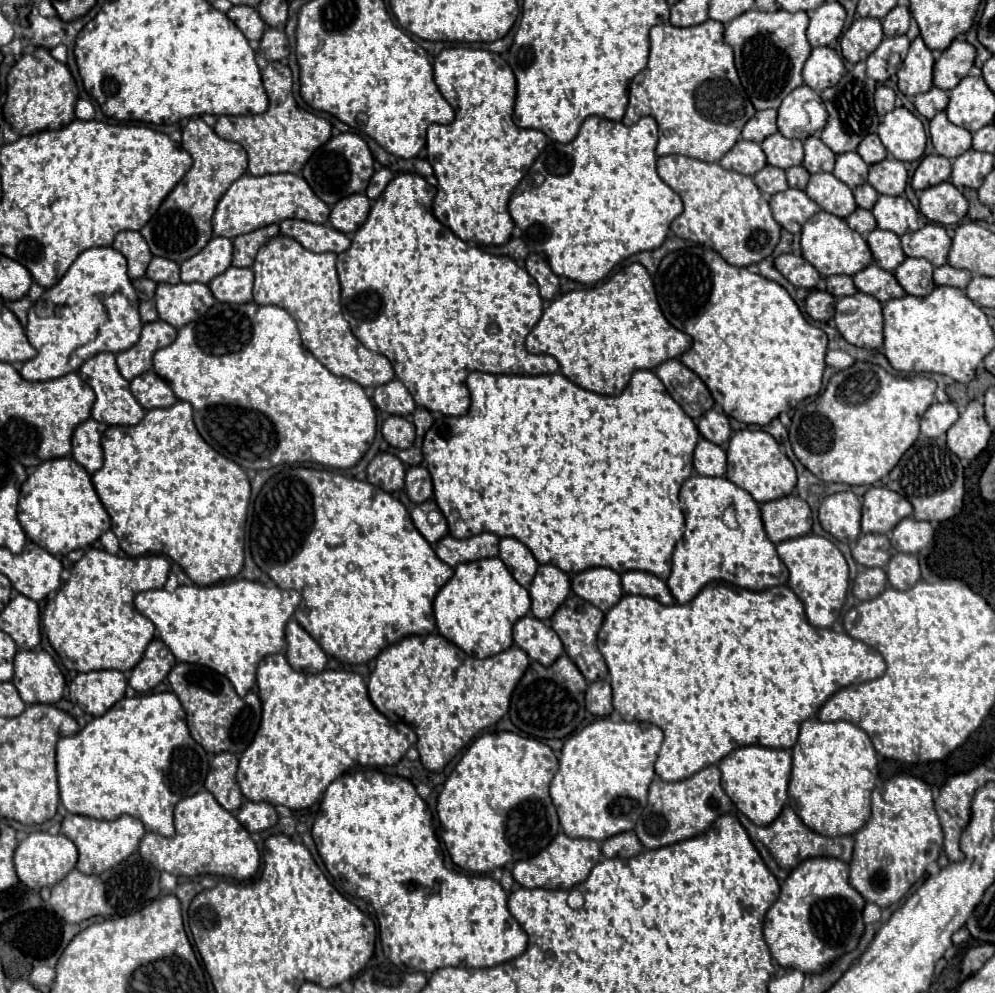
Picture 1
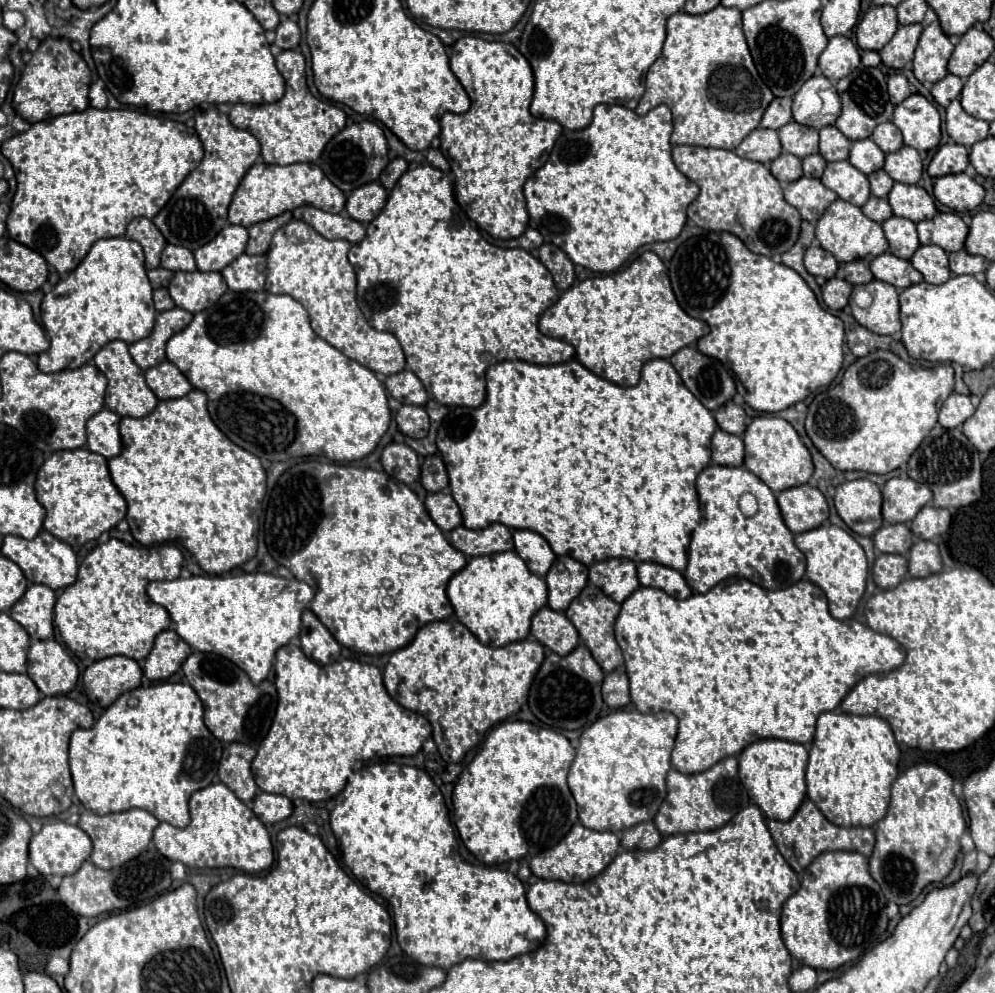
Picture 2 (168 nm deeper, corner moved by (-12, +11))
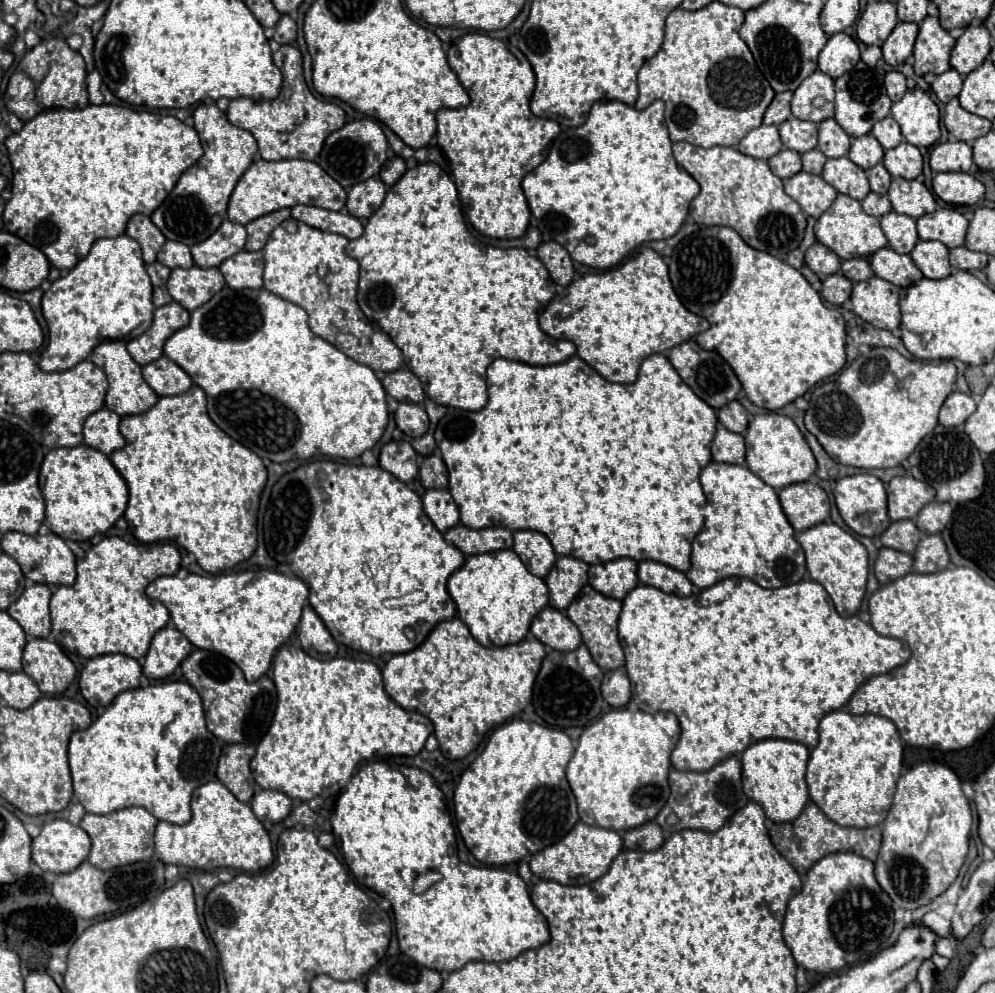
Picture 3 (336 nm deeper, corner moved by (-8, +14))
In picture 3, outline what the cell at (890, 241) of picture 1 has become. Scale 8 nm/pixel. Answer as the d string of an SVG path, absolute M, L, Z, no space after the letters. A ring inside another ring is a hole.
M897 212L885 214L881 218L881 230L889 240L889 246L899 254L909 254L919 242L915 220L905 214L897 214Z

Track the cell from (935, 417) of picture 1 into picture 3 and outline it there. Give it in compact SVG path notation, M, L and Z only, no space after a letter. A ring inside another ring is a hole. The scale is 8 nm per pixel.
M951 392L947 400L941 406L939 412L939 424L943 426L957 426L963 424L971 414L975 412L975 402L969 394L963 392Z

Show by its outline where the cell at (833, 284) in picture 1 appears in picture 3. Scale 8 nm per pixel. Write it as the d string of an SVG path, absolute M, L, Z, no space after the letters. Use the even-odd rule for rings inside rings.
M851 258L841 262L841 274L847 276L851 282L859 282L859 280L871 278L873 270L865 258Z

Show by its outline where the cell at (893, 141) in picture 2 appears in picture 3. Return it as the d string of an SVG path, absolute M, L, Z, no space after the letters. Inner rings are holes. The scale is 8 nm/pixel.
M887 116L887 118L879 120L879 122L873 126L871 134L879 140L879 144L881 144L885 150L895 148L897 144L901 144L901 142L903 142L903 136L901 136L899 124L897 124L891 116Z

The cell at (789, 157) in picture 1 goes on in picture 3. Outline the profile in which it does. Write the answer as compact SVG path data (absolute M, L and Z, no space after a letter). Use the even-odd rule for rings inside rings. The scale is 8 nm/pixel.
M791 116L783 124L779 124L779 136L785 148L803 154L817 146L817 124Z

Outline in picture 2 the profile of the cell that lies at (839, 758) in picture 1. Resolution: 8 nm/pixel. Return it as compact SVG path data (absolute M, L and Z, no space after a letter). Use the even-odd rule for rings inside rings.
M827 711L817 719L817 733L809 751L807 797L839 827L871 827L887 813L899 753L891 725L885 719Z

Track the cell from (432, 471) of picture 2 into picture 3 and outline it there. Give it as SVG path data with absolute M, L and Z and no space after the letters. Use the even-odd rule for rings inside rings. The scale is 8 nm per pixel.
M437 454L423 458L419 476L425 488L447 488L447 468Z

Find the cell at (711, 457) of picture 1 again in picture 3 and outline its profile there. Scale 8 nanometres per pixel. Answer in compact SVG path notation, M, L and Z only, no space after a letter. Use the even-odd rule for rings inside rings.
M719 424L713 444L711 444L711 454L715 462L745 464L745 440L741 434L729 432L727 428Z

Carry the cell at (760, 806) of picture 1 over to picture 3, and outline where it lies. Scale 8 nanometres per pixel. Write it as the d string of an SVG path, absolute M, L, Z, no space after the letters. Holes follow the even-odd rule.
M759 740L741 754L743 792L765 810L765 816L771 822L791 822L807 804L807 758L809 748L791 740Z

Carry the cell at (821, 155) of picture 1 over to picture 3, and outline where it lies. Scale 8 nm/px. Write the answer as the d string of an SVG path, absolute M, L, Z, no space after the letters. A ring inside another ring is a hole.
M833 118L823 120L819 124L819 144L817 144L817 148L827 158L845 156L849 152L849 146L851 146L849 136L843 132L843 128Z

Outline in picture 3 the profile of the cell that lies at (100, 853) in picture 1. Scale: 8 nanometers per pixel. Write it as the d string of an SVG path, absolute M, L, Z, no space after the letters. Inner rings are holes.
M123 808L111 814L85 814L81 820L81 828L91 838L91 852L89 862L99 870L109 870L123 864L133 864L141 860L149 860L153 856L153 832L155 832L157 818L149 814L145 808Z

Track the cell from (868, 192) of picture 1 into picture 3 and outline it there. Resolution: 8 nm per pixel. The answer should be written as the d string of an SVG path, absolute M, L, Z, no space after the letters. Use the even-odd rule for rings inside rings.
M877 164L867 170L867 178L871 184L871 190L877 194L887 194L889 184L891 184L891 174L885 170L883 164Z

